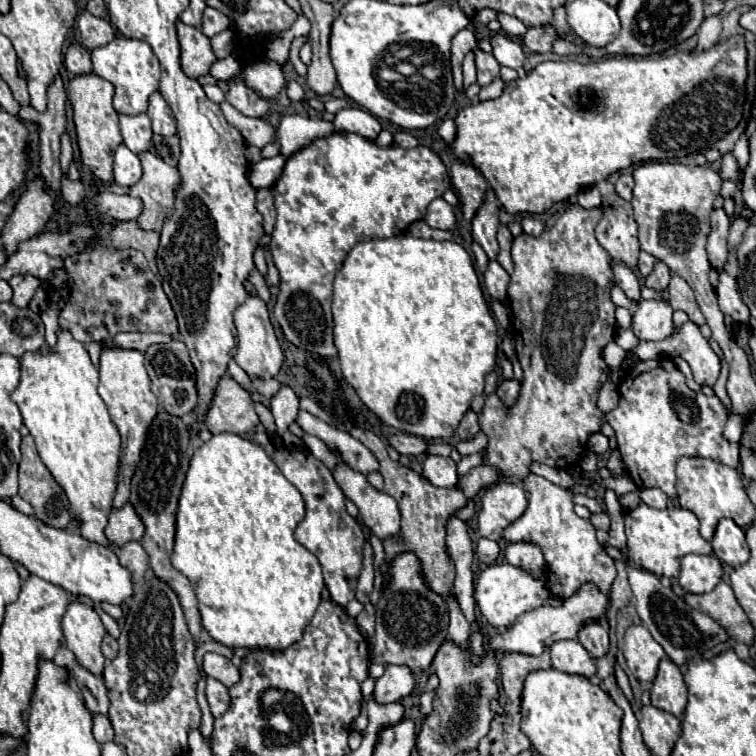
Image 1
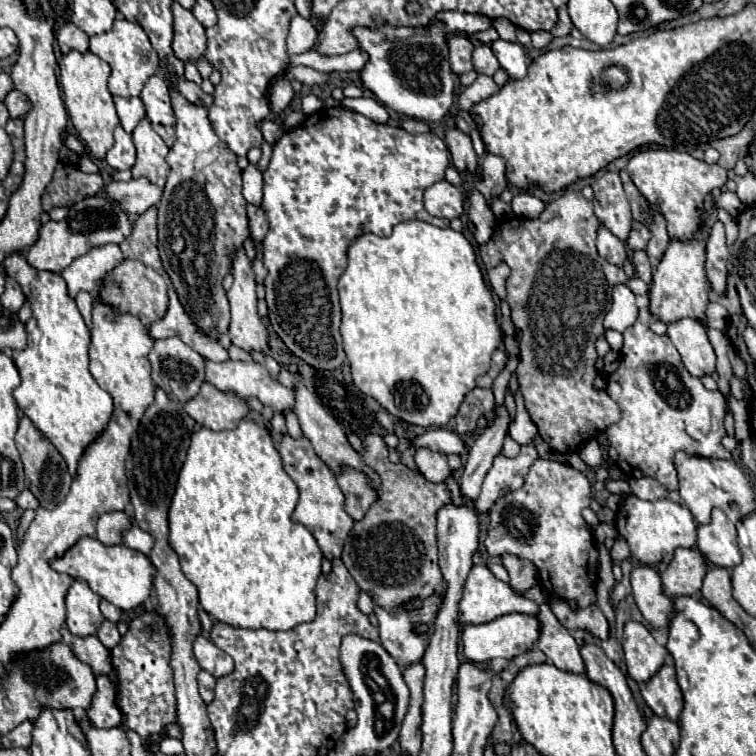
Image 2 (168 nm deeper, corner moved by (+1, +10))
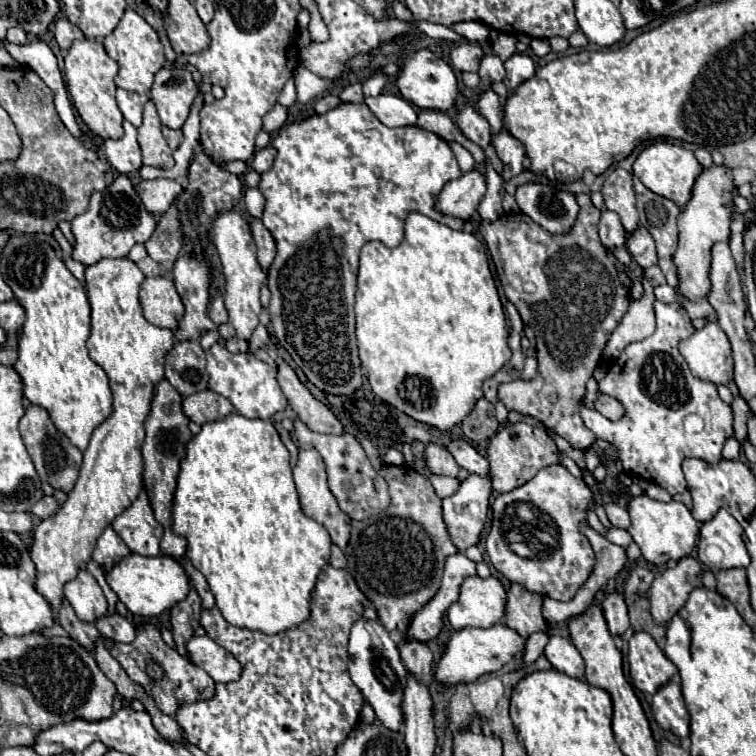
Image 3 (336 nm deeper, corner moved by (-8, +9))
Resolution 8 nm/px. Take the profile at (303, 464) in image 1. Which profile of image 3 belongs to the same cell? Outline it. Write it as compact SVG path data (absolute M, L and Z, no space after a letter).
M299 447L299 459L297 459L297 465L293 469L293 479L295 479L295 485L297 485L297 491L299 491L305 515L309 515L317 523L321 523L329 531L331 541L335 545L339 545L341 549L345 549L347 541L349 541L349 531L351 531L349 523L351 523L351 519L339 509L335 497L331 495L331 489L327 485L325 463L323 463L323 459L319 457L319 453L315 449L303 449L303 447Z

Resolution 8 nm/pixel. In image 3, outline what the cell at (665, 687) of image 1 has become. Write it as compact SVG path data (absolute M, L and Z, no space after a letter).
M677 679L669 681L653 695L651 711L653 711L653 719L661 729L671 731L679 739L689 735L689 713Z

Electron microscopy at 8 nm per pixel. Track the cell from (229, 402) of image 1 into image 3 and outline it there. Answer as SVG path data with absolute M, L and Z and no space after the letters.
M205 389L195 395L183 397L183 413L197 425L203 425L203 423L217 421L217 419L223 419L225 415L233 413L233 407L231 407L229 399Z

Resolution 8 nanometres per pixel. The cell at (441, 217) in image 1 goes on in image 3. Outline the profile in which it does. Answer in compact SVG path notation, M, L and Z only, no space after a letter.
M479 169L463 173L459 179L449 181L437 199L437 209L445 215L471 219L485 195L485 175Z

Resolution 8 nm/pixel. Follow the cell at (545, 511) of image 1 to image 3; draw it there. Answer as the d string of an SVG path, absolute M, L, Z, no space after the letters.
M551 465L541 469L531 481L525 485L499 493L491 505L493 509L493 525L487 535L487 555L491 565L505 577L509 583L519 583L527 591L553 597L557 601L571 601L577 589L589 579L595 567L595 553L585 535L579 533L579 523L585 521L585 513L593 503L593 493L585 485L583 479L575 479L565 467Z

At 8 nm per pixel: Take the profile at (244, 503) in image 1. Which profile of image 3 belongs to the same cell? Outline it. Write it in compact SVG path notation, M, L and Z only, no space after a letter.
M239 413L205 423L201 433L187 443L171 515L175 535L187 539L185 555L207 577L217 607L231 625L271 635L287 631L309 617L311 591L319 571L329 561L331 537L321 523L303 513L289 467L289 451L273 423L245 419Z

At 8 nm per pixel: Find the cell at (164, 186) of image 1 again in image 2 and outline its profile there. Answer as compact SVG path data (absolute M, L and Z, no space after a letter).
M144 118L136 130L132 132L132 140L138 152L136 164L132 168L132 178L148 178L158 188L164 188L170 166L166 164L168 146L158 138L158 134L150 128L150 120Z

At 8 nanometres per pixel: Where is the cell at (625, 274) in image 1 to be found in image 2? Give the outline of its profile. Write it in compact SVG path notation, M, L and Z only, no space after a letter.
M604 226L598 230L598 252L614 266L624 266L624 262L628 260L626 244L618 240L614 234L610 234Z

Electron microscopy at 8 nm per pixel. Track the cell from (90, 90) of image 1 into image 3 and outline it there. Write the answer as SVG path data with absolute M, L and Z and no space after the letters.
M77 39L65 55L65 81L67 91L73 99L75 109L79 111L83 123L95 137L101 139L117 139L123 135L123 115L115 101L115 75L119 71L117 61L113 61L103 43L95 39Z

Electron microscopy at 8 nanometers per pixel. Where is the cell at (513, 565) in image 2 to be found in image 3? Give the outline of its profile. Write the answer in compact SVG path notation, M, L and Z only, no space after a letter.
M511 585L507 593L507 615L501 623L515 629L525 639L531 633L547 631L545 619L541 615L541 599L541 595L533 595L521 585Z

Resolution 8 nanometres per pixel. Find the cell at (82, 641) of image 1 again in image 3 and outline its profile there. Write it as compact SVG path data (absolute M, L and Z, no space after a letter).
M81 569L73 581L65 583L63 593L81 621L95 623L97 617L107 613L107 599L87 569Z

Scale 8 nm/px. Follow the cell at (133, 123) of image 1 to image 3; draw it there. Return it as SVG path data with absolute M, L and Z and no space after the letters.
M117 89L117 105L123 113L123 117L133 123L135 127L141 125L141 117L143 117L143 105L149 97L147 95L139 95L139 93L131 93L125 89Z

